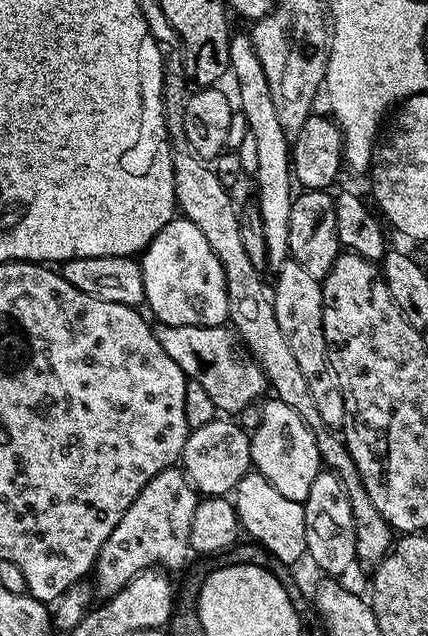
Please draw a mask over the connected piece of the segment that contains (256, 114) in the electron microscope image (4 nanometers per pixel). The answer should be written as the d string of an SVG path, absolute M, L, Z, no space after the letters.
M248 35L229 37L229 66L231 76L237 79L237 96L241 99L239 112L245 115L244 127L256 139L256 156L259 157L258 170L255 173L257 188L261 191L261 236L265 239L265 248L271 255L280 257L288 253L289 219L294 197L289 196L291 185L291 144L287 133L281 126L275 102L269 93L267 74L257 57L257 51Z

